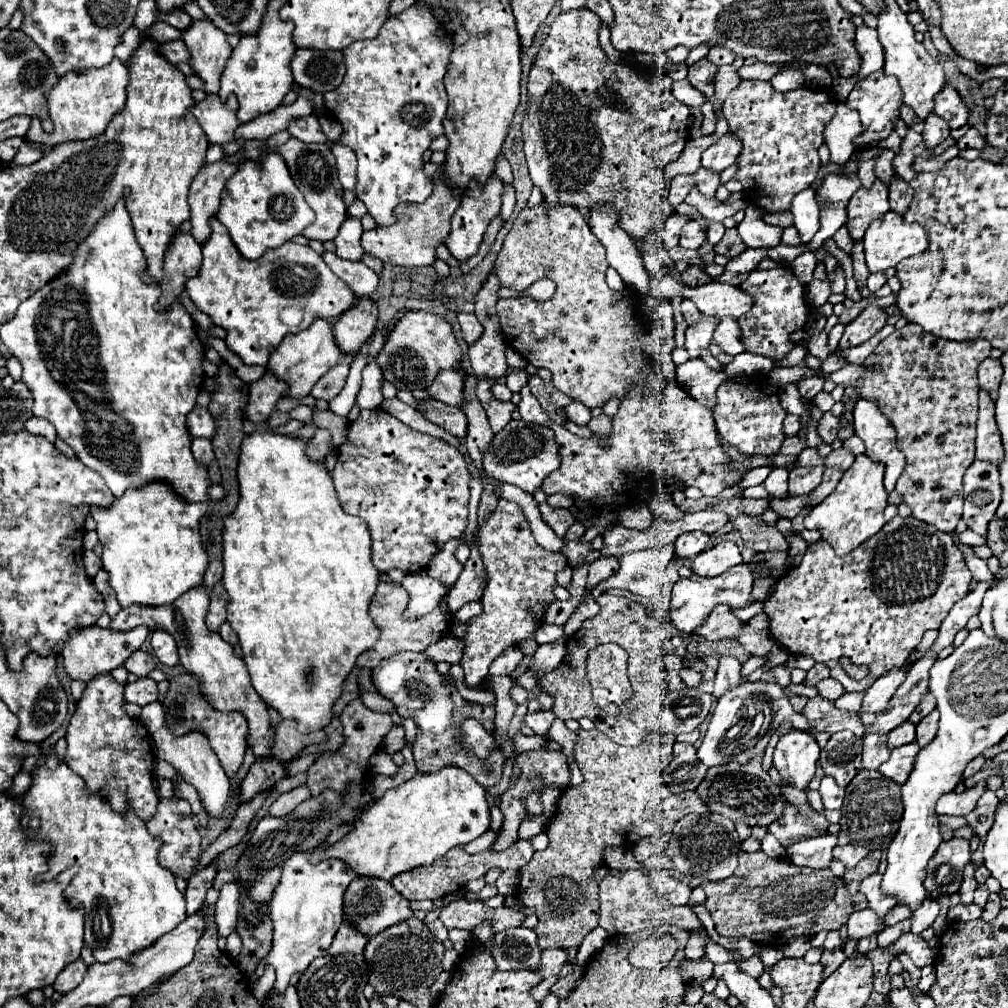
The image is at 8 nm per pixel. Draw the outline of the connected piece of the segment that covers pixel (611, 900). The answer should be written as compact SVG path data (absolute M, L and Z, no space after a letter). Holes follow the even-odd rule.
M622 870L618 874L608 874L600 882L600 926L612 934L634 934L644 928L654 928L660 924L674 924L686 932L696 932L702 922L688 906L674 906L666 902L660 894L650 890L648 878L640 870ZM646 910L646 914L644 914Z

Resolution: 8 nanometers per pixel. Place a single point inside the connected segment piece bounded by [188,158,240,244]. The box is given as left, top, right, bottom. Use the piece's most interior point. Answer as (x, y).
(204, 197)

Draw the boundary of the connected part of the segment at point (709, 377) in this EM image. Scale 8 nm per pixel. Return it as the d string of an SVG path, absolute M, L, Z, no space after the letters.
M696 358L676 366L676 380L690 396L700 400L708 408L714 408L716 388L724 380L724 376L708 368L700 358Z

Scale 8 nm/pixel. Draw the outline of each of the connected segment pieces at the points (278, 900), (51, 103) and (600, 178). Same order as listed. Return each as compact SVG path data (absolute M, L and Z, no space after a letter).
M358 810L354 822L344 822L342 826L336 826L330 832L330 836L324 842L320 842L316 848L292 854L282 868L282 878L274 890L274 898L268 910L268 916L274 922L274 940L266 960L276 968L274 988L280 992L286 990L292 974L304 972L314 958L326 954L326 948L330 946L334 934L342 924L342 896L348 884L356 878L356 872L344 860L336 860L336 858L328 858L318 864L312 864L312 854L316 850L324 850L326 846L336 844L348 832L352 832L360 814L362 810Z
M114 58L108 66L102 68L86 68L86 70L72 70L66 72L58 84L48 90L48 112L54 122L52 132L44 132L42 120L34 118L30 124L30 130L26 132L26 140L56 146L68 140L88 140L98 134L102 134L118 110L122 110L126 102L126 84L128 84L128 68Z
M572 10L572 12L562 12L552 28L550 34L546 36L546 40L540 46L540 52L532 64L530 76L528 76L528 108L526 108L526 116L522 122L522 140L524 140L524 152L526 152L526 160L528 160L528 168L530 168L530 178L534 182L534 186L538 186L544 194L544 204L546 206L572 206L578 210L594 210L600 204L610 204L618 214L618 224L632 236L632 238L644 238L648 236L654 228L660 226L660 220L652 220L654 216L654 208L658 206L660 198L666 192L666 184L664 184L664 168L666 164L678 160L678 156L684 150L684 144L688 140L688 126L686 126L686 118L690 114L690 108L686 104L682 104L680 100L676 100L670 92L672 80L668 76L656 80L656 82L648 82L644 78L640 78L632 66L616 66L612 64L606 54L602 52L600 44L598 44L598 26L600 26L600 18L588 10Z

